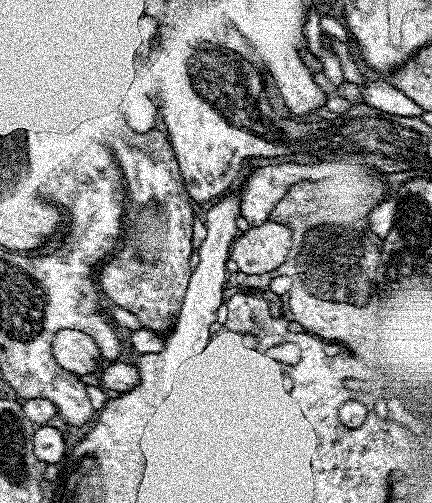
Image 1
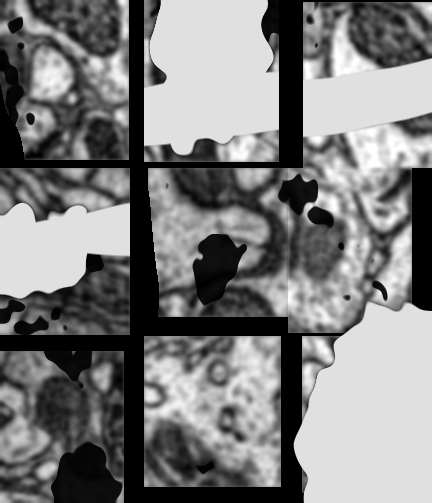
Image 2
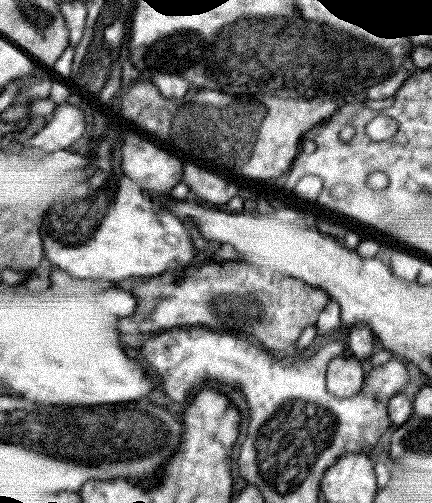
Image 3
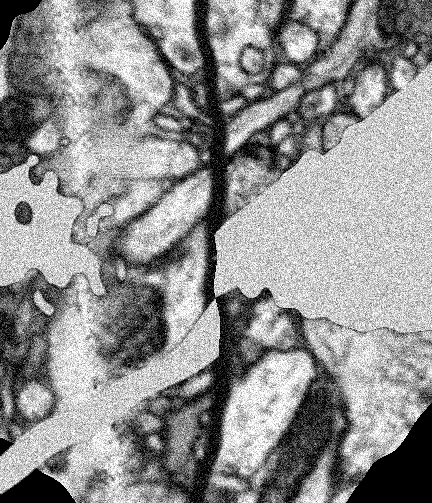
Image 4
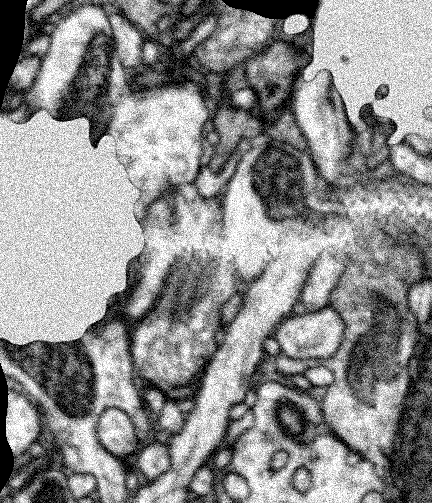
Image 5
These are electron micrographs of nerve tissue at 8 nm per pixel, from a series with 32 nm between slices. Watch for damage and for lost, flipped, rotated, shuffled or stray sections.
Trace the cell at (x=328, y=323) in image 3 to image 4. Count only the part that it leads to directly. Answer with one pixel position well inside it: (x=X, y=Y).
(x=281, y=129)

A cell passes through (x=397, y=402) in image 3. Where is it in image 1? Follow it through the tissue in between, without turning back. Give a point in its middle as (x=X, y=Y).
(x=41, y=411)

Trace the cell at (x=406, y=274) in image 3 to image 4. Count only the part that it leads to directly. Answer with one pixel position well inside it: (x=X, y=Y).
(x=299, y=44)

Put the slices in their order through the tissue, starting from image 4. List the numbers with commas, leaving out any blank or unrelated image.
4, 5, 2, 1, 3

